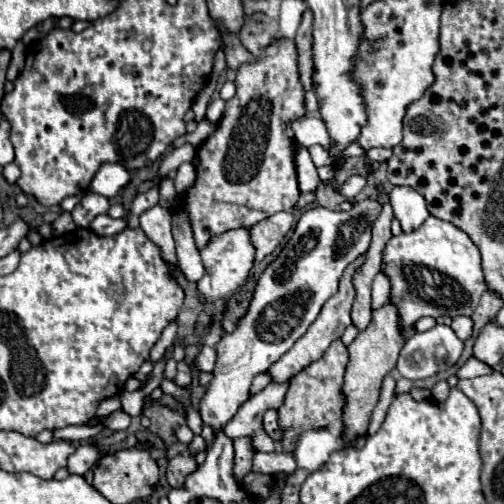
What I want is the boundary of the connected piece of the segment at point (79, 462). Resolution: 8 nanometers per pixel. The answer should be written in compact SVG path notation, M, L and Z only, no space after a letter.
M88 444L88 446L80 446L76 448L76 452L68 458L68 472L70 474L80 474L84 476L98 460L98 448L94 444Z

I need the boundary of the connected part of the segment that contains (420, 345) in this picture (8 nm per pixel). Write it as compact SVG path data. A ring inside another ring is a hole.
M434 326L428 332L414 332L400 356L396 370L402 378L408 380L422 380L428 376L434 376L442 372L442 358L444 358L444 370L456 364L464 348L464 342L458 340L454 330L450 326Z

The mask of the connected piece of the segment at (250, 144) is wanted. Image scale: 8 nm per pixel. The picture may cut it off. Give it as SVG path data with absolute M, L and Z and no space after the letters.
M280 38L274 42L276 54L264 54L262 58L242 64L236 70L236 96L226 102L226 112L202 146L196 148L196 180L184 192L182 208L188 214L196 248L202 250L214 236L220 236L234 228L252 228L256 222L284 210L292 212L300 198L296 176L296 140L292 122L306 116L304 86L298 72L298 50L294 40Z

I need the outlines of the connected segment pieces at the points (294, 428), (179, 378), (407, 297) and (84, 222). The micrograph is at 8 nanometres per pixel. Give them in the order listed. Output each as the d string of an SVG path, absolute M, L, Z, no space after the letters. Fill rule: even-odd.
M336 340L332 346L324 352L324 356L312 366L304 368L296 378L290 380L288 392L284 396L284 404L278 408L278 424L282 430L280 446L284 452L294 452L298 440L306 430L316 430L316 428L326 428L334 420L342 416L342 406L344 406L344 396L342 396L342 380L344 380L344 370L348 364L348 350L346 346Z
M178 362L178 372L176 372L174 382L178 386L190 386L192 384L192 368L186 362Z
M428 216L426 222L406 234L400 232L398 236L392 236L382 252L382 272L390 280L390 302L398 308L400 316L400 332L406 334L408 328L412 328L422 316L470 316L478 302L482 292L486 290L482 266L480 266L480 252L470 240L466 232L456 228L452 222L440 220L436 216ZM406 266L426 266L430 270L440 272L446 276L450 282L446 286L446 292L432 292L432 294L414 294L410 290L408 280L404 278L404 268Z
M88 192L88 194L84 194L84 198L76 204L76 208L70 214L78 228L88 228L90 222L100 214L106 214L108 208L110 208L110 204L104 196Z

